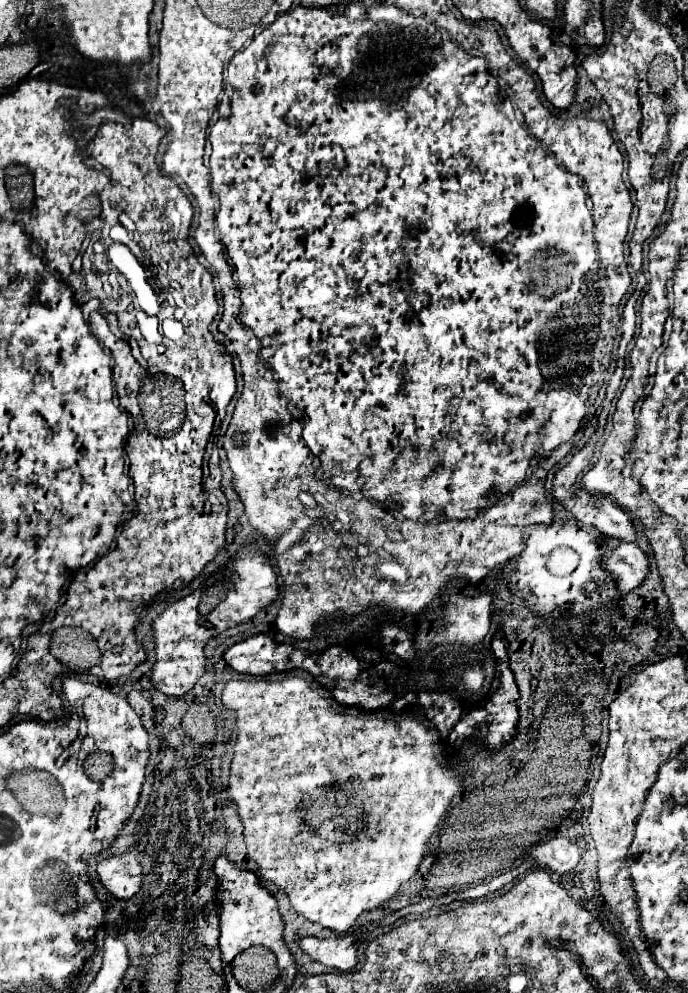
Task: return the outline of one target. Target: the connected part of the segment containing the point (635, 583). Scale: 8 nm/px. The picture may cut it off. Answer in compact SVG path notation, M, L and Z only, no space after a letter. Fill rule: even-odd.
M621 542L611 556L603 558L603 568L617 574L619 592L629 594L639 588L649 576L649 558L647 554L633 542Z

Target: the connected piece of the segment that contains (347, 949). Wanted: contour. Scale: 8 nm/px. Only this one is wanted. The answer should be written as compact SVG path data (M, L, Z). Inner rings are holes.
M353 934L333 938L303 938L301 950L323 966L349 972L357 964L357 938Z

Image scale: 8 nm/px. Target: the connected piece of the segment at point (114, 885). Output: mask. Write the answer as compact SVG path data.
M133 852L117 854L99 864L97 868L101 884L115 896L115 898L131 898L141 886L143 872L139 866L139 860Z

